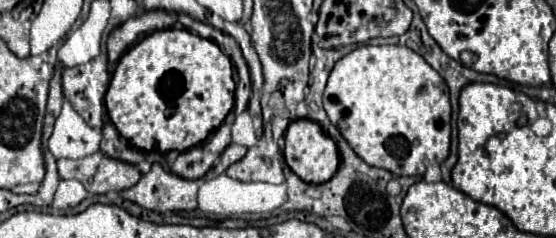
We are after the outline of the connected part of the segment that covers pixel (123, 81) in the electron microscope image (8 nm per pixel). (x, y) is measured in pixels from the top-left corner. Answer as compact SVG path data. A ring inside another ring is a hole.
M158 30L132 46L118 62L106 92L106 110L118 132L138 150L146 152L184 152L208 140L234 106L234 68L230 58L206 38L190 30Z

